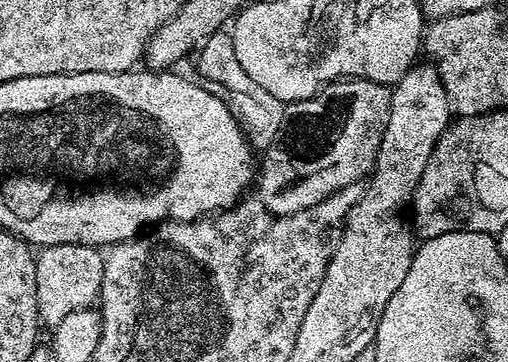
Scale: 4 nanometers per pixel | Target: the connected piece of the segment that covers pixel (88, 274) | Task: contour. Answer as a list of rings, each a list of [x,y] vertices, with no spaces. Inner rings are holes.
[[[80,243],[49,245],[36,254],[37,313],[44,328],[53,329],[69,313],[88,310],[98,300],[104,256],[100,248]]]

